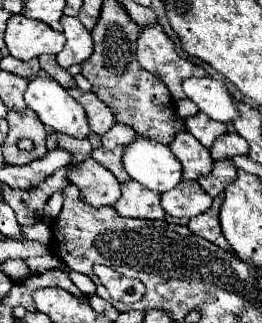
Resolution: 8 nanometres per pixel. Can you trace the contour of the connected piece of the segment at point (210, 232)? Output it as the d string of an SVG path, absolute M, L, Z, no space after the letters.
M220 193L218 197L214 197L214 203L208 211L204 211L202 215L196 215L190 219L188 223L188 229L194 231L194 235L218 245L220 249L226 249L232 253L232 247L230 243L226 241L226 237L222 237L222 229L220 229L220 221L218 221L218 213L220 213L220 207L222 207L222 201L224 201L224 195Z

